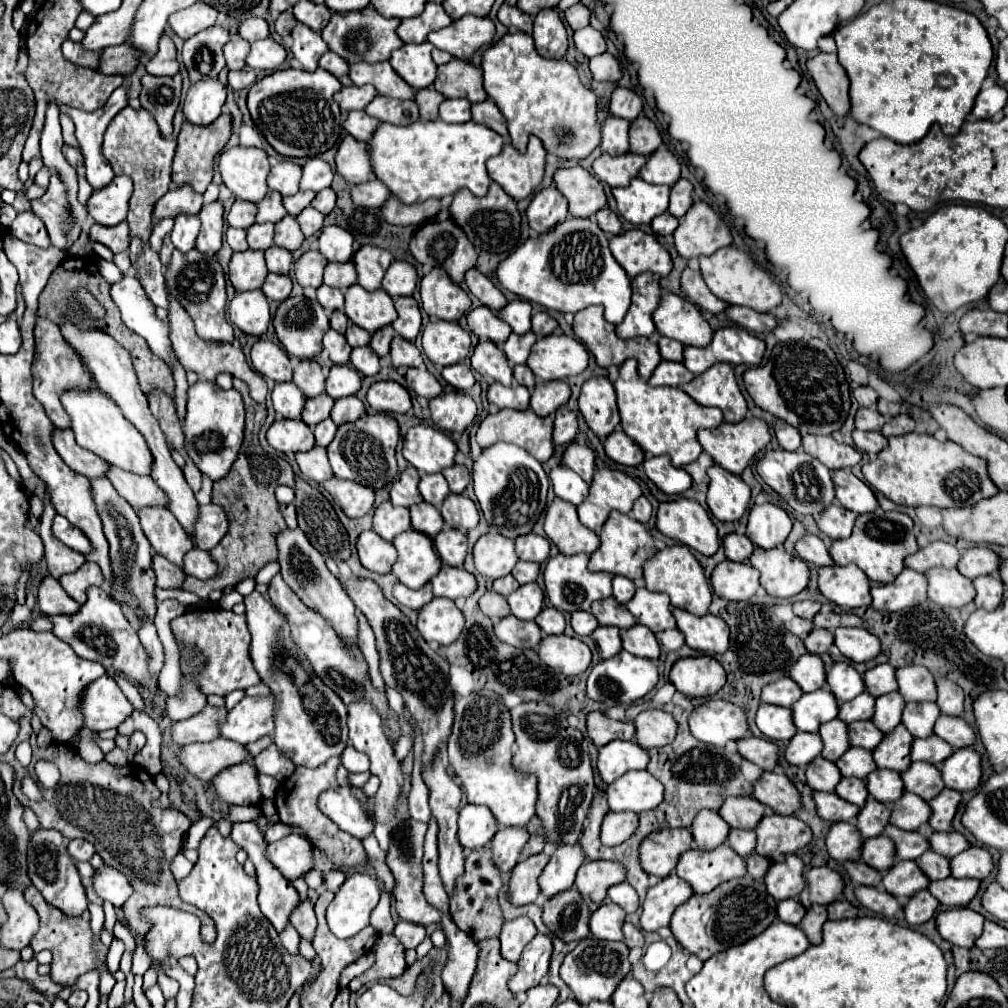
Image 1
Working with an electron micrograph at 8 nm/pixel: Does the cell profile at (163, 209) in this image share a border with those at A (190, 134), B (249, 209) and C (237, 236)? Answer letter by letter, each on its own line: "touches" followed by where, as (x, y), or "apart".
A: touches (190, 186)
B: apart
C: apart

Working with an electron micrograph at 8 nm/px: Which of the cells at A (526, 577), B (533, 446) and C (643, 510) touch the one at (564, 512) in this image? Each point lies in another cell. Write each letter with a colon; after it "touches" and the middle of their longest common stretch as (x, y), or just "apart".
A: apart
B: apart
C: apart

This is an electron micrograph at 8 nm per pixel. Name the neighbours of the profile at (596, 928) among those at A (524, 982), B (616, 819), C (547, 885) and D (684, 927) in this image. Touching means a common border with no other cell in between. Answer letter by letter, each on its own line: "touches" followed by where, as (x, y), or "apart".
A: apart
B: apart
C: apart
D: apart

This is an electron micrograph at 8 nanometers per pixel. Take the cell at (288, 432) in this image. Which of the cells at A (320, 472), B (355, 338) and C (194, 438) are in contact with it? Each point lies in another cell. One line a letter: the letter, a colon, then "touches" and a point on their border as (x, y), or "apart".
A: touches (304, 451)
B: apart
C: apart

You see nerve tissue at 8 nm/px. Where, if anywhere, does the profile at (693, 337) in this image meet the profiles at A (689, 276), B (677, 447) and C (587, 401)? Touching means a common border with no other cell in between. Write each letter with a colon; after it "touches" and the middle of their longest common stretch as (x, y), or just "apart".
A: touches (691, 301)
B: apart
C: apart

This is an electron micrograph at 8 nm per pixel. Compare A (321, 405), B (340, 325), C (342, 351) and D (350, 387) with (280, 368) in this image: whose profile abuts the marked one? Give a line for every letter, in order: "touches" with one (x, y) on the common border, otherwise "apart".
A: apart
B: apart
C: apart
D: apart

